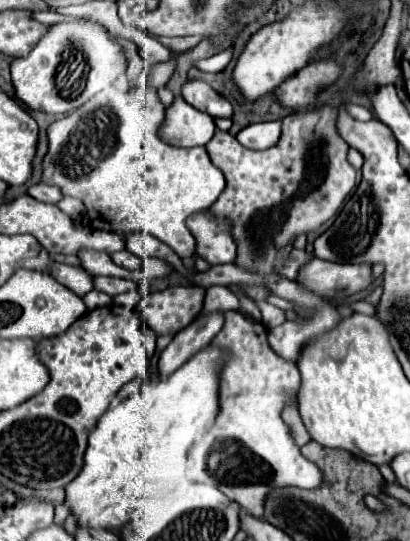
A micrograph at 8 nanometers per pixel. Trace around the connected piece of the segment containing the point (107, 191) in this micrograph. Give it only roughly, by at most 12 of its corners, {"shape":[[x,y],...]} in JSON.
{"shape":[[148,83],[48,127],[42,181],[98,230],[194,255],[226,181],[160,141]]}

